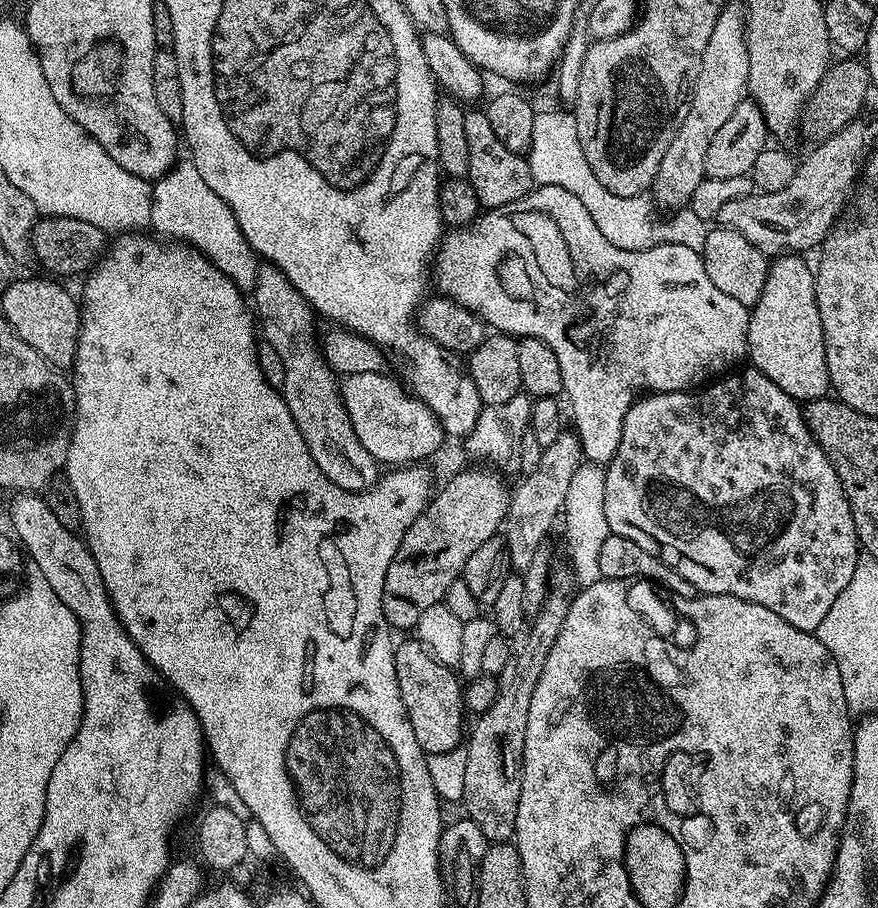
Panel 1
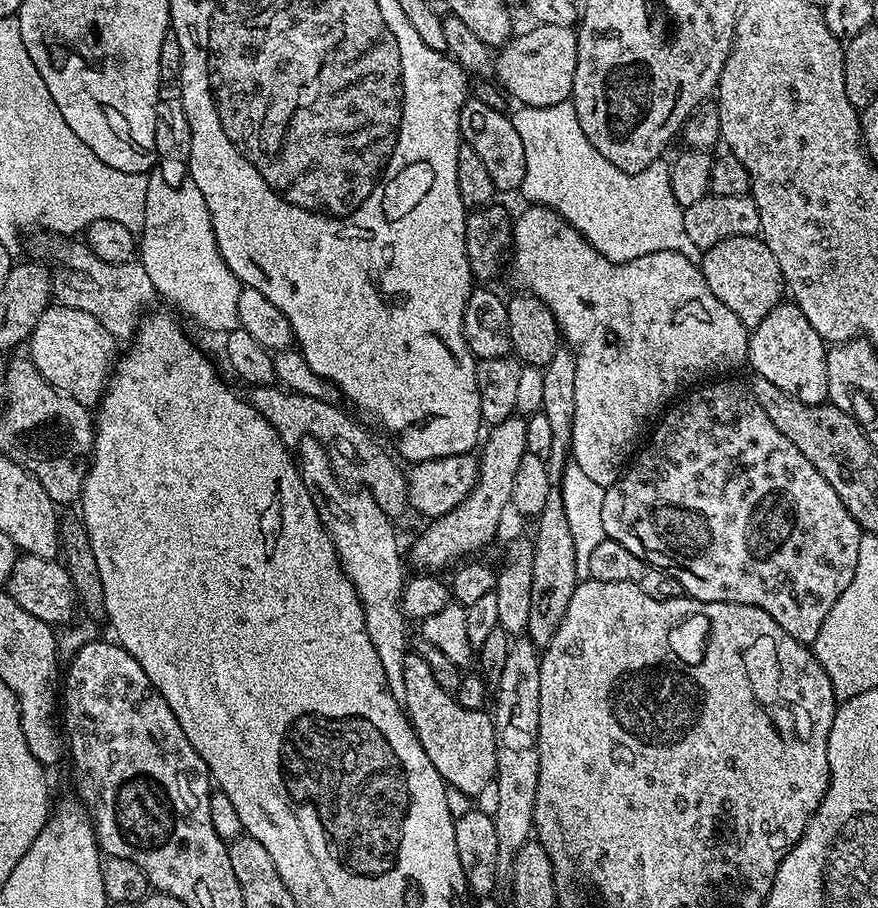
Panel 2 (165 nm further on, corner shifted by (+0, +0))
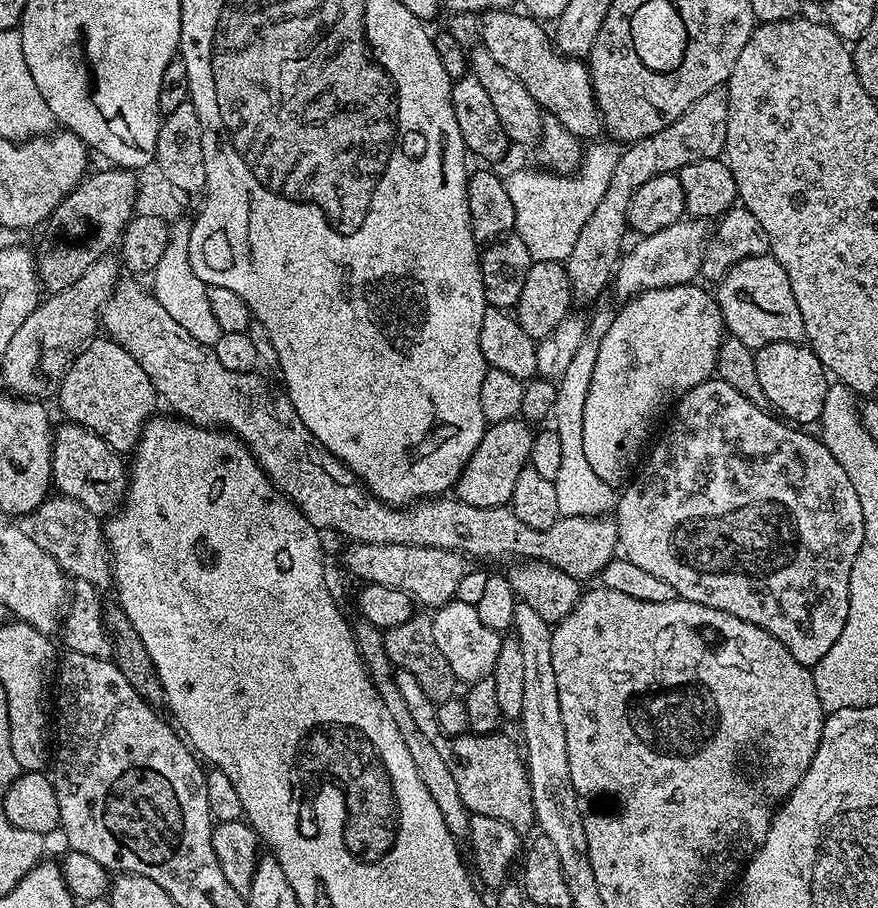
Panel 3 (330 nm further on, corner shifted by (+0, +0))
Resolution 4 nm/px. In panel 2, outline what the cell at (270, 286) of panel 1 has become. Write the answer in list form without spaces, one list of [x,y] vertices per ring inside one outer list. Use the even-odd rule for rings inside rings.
[[[308,436],[300,441],[298,451],[300,476],[312,494],[316,513],[332,540],[336,558],[362,602],[366,634],[370,634],[370,642],[374,642],[374,650],[378,654],[378,662],[382,662],[382,674],[386,674],[390,694],[403,702],[406,698],[406,685],[402,679],[402,662],[406,662],[410,655],[409,625],[400,608],[406,579],[406,560],[405,557],[404,560],[400,557],[400,544],[392,529],[393,521],[385,515],[382,506],[374,502],[371,492],[353,490],[341,483],[332,471],[332,460],[328,456],[327,447],[319,440]]]

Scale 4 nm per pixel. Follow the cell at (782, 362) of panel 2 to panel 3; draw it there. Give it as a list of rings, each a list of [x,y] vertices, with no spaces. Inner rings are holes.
[[[774,342],[755,349],[755,354],[758,382],[762,382],[762,390],[766,394],[769,405],[773,409],[776,407],[775,411],[793,425],[815,425],[819,421],[822,406],[826,402],[830,376],[812,349],[803,343]]]

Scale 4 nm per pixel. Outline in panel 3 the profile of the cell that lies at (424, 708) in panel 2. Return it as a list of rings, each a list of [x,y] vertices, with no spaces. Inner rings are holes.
[[[396,672],[396,685],[402,690],[402,698],[406,698],[406,706],[410,706],[410,714],[414,723],[421,728],[422,734],[434,742],[434,750],[446,758],[450,766],[450,774],[454,774],[454,782],[458,784],[458,795],[473,816],[486,814],[486,818],[498,818],[511,824],[517,832],[524,834],[533,827],[536,815],[532,805],[532,787],[528,781],[528,770],[521,749],[505,734],[465,734],[448,736],[438,726],[436,705],[426,698],[422,686],[418,686],[418,678],[409,672]]]

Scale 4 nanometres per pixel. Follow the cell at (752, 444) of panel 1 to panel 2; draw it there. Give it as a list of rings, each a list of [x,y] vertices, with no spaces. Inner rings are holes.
[[[720,378],[689,391],[659,417],[658,423],[660,425],[656,429],[651,429],[652,441],[639,449],[635,459],[623,469],[620,479],[604,489],[602,530],[605,537],[614,542],[622,542],[622,546],[626,546],[630,554],[638,554],[638,558],[669,572],[693,600],[701,600],[707,604],[734,602],[758,606],[766,610],[766,614],[770,614],[770,618],[774,618],[774,622],[778,622],[778,626],[782,626],[782,630],[786,630],[790,638],[811,646],[818,638],[818,630],[822,630],[822,622],[826,622],[826,614],[830,614],[830,609],[834,607],[834,602],[838,602],[842,590],[850,586],[854,570],[858,570],[858,546],[862,529],[858,522],[854,522],[850,510],[842,506],[842,498],[834,494],[834,486],[830,486],[830,482],[826,482],[826,478],[822,478],[822,474],[814,470],[812,463],[806,459],[806,454],[802,454],[802,450],[798,450],[798,446],[794,446],[790,438],[785,438],[774,427],[774,422],[770,422],[770,418],[766,418],[762,406],[758,406],[751,391],[745,385],[743,388],[740,384],[731,384],[728,378]]]

